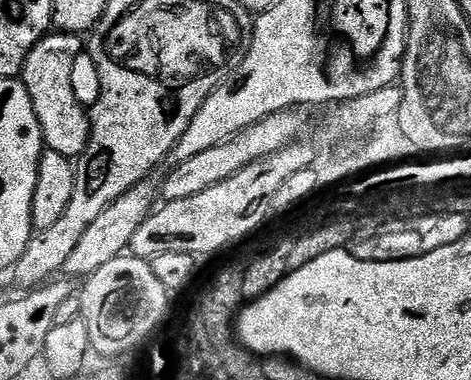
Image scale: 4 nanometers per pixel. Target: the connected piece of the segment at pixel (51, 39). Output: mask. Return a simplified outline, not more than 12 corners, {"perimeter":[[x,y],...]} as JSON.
{"perimeter":[[51,31],[20,74],[46,149],[77,159],[90,115],[74,90],[79,34]]}

